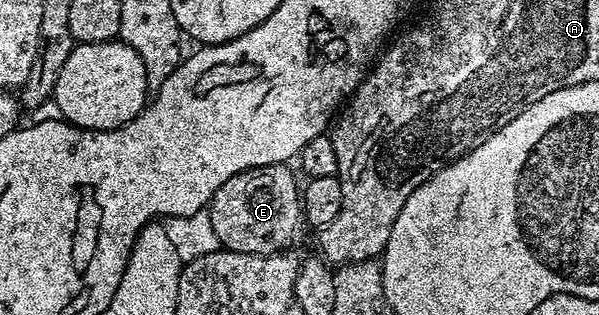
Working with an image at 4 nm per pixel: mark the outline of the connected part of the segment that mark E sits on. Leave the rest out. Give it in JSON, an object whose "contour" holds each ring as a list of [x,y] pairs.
{"contour":[[[273,163],[272,165],[264,165],[263,167],[253,167],[252,169],[248,169],[244,173],[236,173],[236,177],[228,177],[228,181],[224,181],[224,185],[220,185],[220,189],[216,189],[216,193],[212,196],[212,198],[210,198],[210,206],[208,210],[209,210],[210,216],[212,217],[212,229],[216,229],[216,237],[218,238],[218,242],[219,244],[221,244],[223,248],[225,248],[225,250],[235,251],[236,253],[248,253],[249,255],[276,255],[276,254],[285,252],[287,248],[289,248],[286,246],[288,246],[289,243],[293,241],[294,234],[296,234],[298,231],[298,223],[300,227],[300,220],[303,218],[302,201],[300,198],[300,183],[297,183],[297,181],[294,180],[294,175],[292,172],[289,171],[290,169],[291,168],[287,166],[287,164],[285,163]]]}

